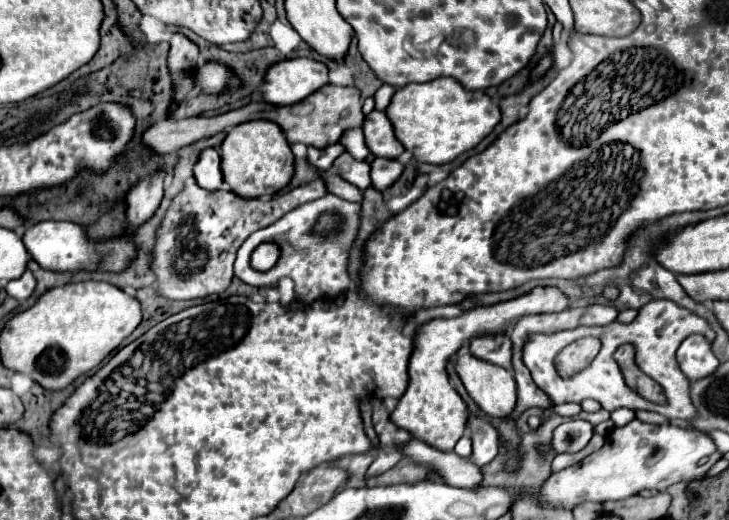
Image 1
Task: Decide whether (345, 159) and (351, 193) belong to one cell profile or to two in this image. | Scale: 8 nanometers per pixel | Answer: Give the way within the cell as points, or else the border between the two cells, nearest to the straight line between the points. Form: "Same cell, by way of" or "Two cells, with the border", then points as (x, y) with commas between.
Two cells, with the border (332, 170), (340, 178), (347, 180), (350, 184), (361, 188), (363, 191)

